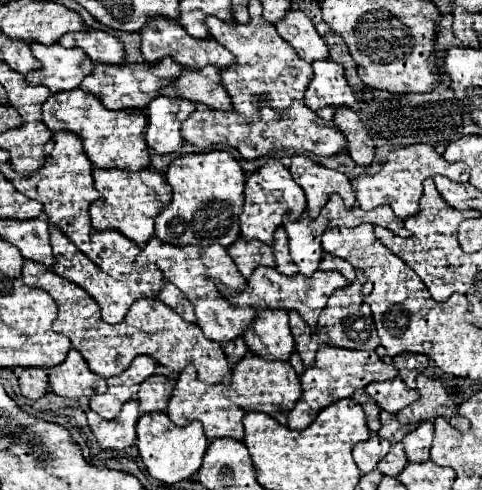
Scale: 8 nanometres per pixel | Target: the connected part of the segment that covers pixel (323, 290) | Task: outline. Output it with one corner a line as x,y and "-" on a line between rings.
257,266
251,274
251,278
247,280
247,288
241,292
233,292
231,288
219,284
219,292
231,302
231,304
243,304
243,306
251,306
255,310
263,310
263,308
283,308
283,310
297,310
301,314
301,318
315,328
317,326
317,318
321,314
321,310
327,304
327,298
337,290
347,286
349,280
345,276
341,276
339,272
323,272
317,270
313,276
303,276
303,274
293,274
293,276
285,276
281,272
277,272
275,268
269,266

